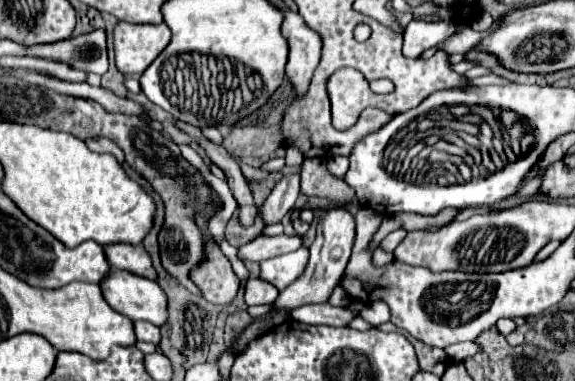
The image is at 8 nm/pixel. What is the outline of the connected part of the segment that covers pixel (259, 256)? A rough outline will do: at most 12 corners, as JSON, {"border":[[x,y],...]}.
{"border":[[259,235],[239,257],[265,261],[303,245],[299,235]]}

